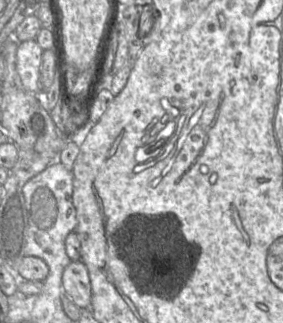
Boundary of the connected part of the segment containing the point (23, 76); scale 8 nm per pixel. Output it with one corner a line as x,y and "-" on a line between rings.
35,39
18,42
16,50
16,71
23,88
40,95
40,66
43,49

